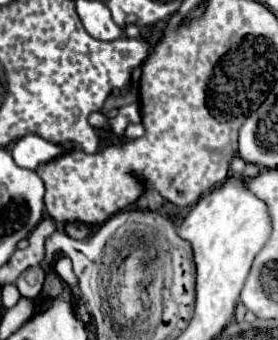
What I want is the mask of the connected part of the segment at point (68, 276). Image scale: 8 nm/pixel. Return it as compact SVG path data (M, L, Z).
M63 256L57 259L52 270L69 286L74 289L77 286L78 280L73 272L72 262L70 258Z

